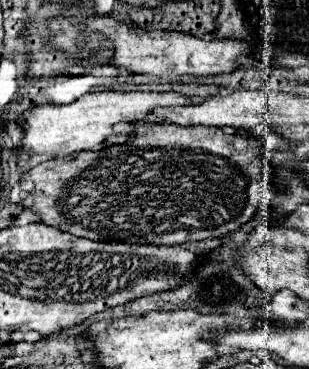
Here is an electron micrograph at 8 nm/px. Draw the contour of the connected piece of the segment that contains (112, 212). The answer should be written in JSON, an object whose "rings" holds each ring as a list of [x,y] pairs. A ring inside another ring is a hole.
{"rings":[[[168,124],[168,126],[160,126],[160,130],[152,130],[152,134],[136,134],[136,138],[132,138],[132,142],[126,142],[124,146],[112,146],[112,148],[104,148],[100,152],[80,152],[80,154],[70,154],[64,158],[54,158],[54,160],[42,162],[36,168],[28,170],[24,174],[24,178],[30,178],[34,182],[34,192],[32,192],[34,206],[30,210],[36,212],[38,216],[42,216],[44,224],[52,224],[68,234],[84,236],[90,240],[104,240],[104,242],[136,242],[136,244],[156,244],[156,246],[184,244],[184,242],[192,242],[192,240],[208,240],[208,238],[226,236],[228,232],[234,232],[240,226],[244,226],[246,222],[250,222],[258,210],[274,210],[278,188],[272,180],[266,180],[266,168],[272,162],[264,158],[264,150],[284,150],[284,146],[286,146],[284,140],[276,134],[268,134],[266,142],[264,142],[264,140],[258,140],[252,136],[242,136],[242,134],[228,136],[220,128],[212,128],[212,126],[180,128],[180,126]]]}

